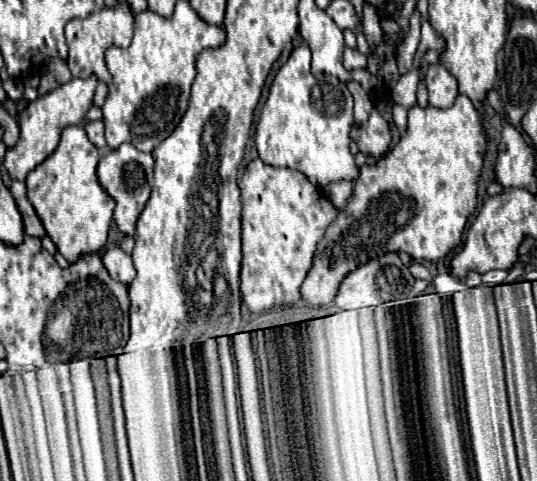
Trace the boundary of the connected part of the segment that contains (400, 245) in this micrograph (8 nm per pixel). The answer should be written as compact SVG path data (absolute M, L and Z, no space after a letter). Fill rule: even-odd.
M459 95L447 109L437 109L431 105L423 109L413 105L407 115L407 129L399 137L399 143L373 165L365 163L359 167L359 177L353 183L353 195L349 197L345 209L339 211L335 221L327 227L323 239L317 243L313 265L301 285L303 301L309 305L329 305L335 299L341 281L361 263L385 255L385 247L393 253L405 251L417 261L439 261L451 249L455 249L461 243L467 217L477 205L477 179L483 165L481 147L485 145L487 141L481 117L465 95Z

